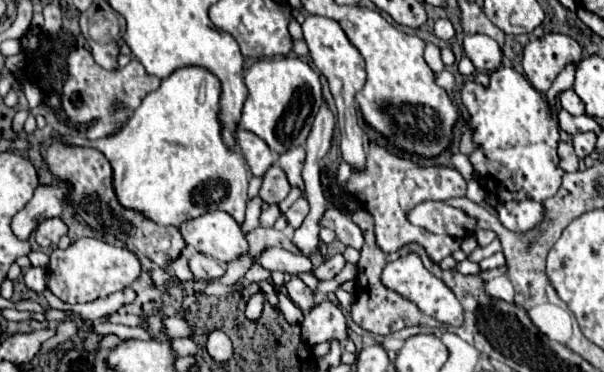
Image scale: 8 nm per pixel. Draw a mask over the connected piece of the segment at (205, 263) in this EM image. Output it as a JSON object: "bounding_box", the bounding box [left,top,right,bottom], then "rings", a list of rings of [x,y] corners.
{"bounding_box":[188,254,224,280],"rings":[[[192,254],[188,260],[188,268],[194,274],[194,280],[214,280],[224,274],[224,264],[214,258],[206,258],[206,254]]]}

